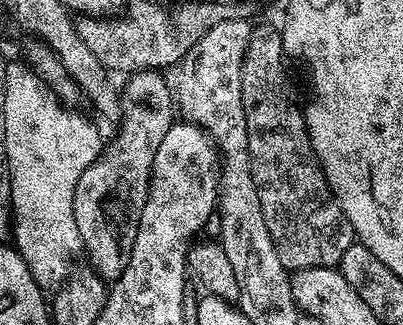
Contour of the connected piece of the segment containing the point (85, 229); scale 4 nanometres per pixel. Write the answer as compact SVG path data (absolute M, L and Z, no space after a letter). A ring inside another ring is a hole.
M144 69L127 78L124 87L119 90L121 99L121 121L116 136L101 148L100 158L82 171L82 179L78 179L78 187L74 187L74 223L78 223L78 235L84 244L83 252L88 253L88 261L93 265L94 273L101 281L111 283L117 281L126 271L128 256L136 238L136 224L148 202L148 186L152 177L154 155L158 155L158 147L166 131L174 123L174 89L164 78L163 72L155 69Z

